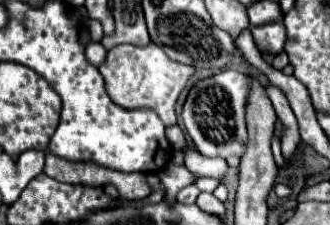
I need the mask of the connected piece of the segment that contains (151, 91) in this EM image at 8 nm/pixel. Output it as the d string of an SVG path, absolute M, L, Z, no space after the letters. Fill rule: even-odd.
M149 43L147 47L135 47L135 45L117 45L111 51L107 51L105 63L99 67L107 93L113 103L125 107L125 109L153 109L161 117L165 127L177 125L177 113L175 105L185 89L187 81L193 77L195 67L171 61L161 47L155 43Z

